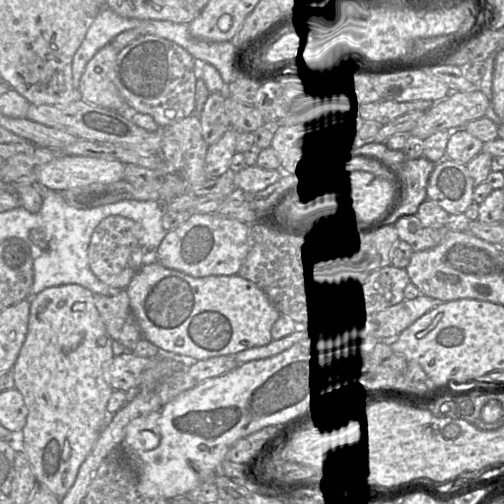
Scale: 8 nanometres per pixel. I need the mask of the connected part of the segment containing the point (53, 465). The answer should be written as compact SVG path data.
M78 284L59 285L46 288L30 299L30 316L27 336L17 361L12 368L15 388L22 394L28 409L27 421L19 435L19 441L21 441L21 449L27 455L32 466L38 486L45 487L58 498L64 497L74 484L81 464L92 451L100 432L108 421L107 403L113 389L108 383L107 366L114 357L112 342L113 339L107 332L105 324L95 306L94 293L87 288Z

